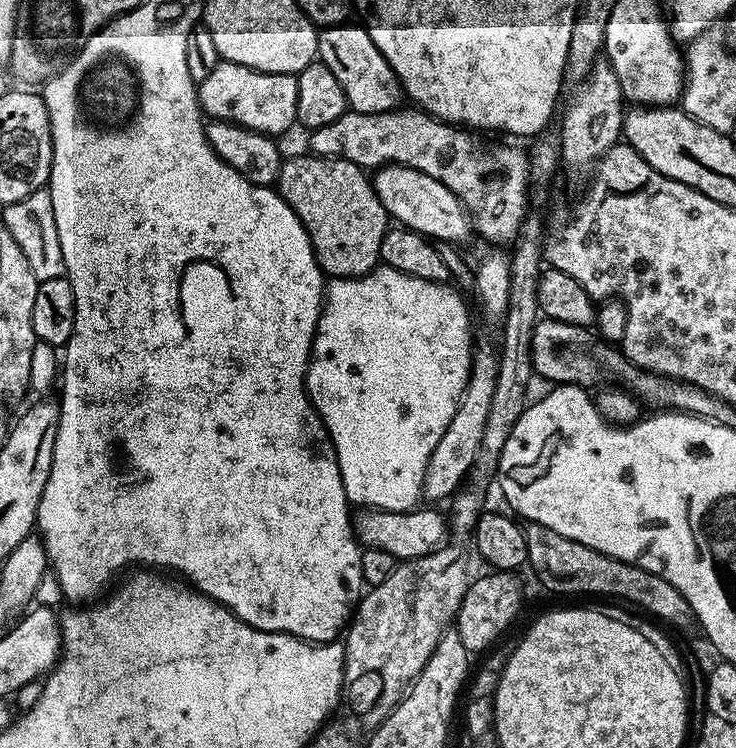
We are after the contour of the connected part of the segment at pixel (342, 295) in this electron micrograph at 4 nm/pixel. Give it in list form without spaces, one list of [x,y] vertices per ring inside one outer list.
[[[383,266],[365,276],[327,281],[324,306],[312,339],[306,387],[336,448],[349,505],[410,512],[421,503],[430,454],[438,446],[438,438],[446,434],[446,426],[450,426],[468,385],[474,335],[463,299],[451,283],[430,282]]]

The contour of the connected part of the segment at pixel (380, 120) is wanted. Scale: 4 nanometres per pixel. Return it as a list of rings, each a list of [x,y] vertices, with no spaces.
[[[415,106],[397,107],[391,112],[379,112],[378,114],[362,114],[361,112],[347,111],[343,112],[334,122],[330,122],[330,126],[322,126],[321,128],[311,129],[310,135],[312,136],[308,140],[311,155],[314,156],[341,156],[343,160],[349,160],[358,165],[359,168],[365,170],[375,170],[377,168],[383,168],[386,164],[405,164],[407,168],[413,168],[414,170],[422,170],[422,174],[430,174],[430,178],[438,178],[438,182],[442,182],[442,186],[446,186],[446,190],[450,190],[450,194],[454,194],[462,202],[462,206],[467,210],[468,215],[472,217],[472,226],[477,233],[480,232],[488,240],[493,240],[493,245],[504,246],[509,242],[515,241],[520,235],[520,223],[526,219],[526,213],[528,208],[528,188],[530,189],[530,156],[527,151],[524,152],[520,148],[515,148],[512,144],[496,144],[493,148],[484,149],[480,144],[472,144],[473,133],[465,130],[463,127],[455,124],[445,124],[443,120],[437,120],[434,116],[429,116],[426,112],[421,112],[419,108]]]

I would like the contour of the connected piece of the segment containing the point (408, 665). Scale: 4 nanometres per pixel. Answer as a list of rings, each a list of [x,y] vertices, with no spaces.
[[[441,546],[422,558],[397,563],[394,574],[390,574],[386,582],[371,585],[363,593],[347,625],[346,635],[342,640],[344,646],[342,700],[345,705],[348,703],[348,708],[356,715],[357,722],[365,724],[368,730],[376,729],[387,720],[404,693],[412,687],[418,674],[422,674],[426,662],[430,662],[434,654],[434,646],[438,646],[442,634],[449,631],[460,610],[460,603],[464,591],[468,589],[470,576],[464,573],[464,564],[460,561],[464,556],[463,550],[448,547]]]

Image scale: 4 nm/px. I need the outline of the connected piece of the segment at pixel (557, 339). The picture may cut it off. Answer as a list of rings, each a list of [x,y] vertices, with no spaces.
[[[547,318],[537,319],[532,331],[530,342],[530,354],[532,355],[532,370],[537,377],[544,380],[552,380],[553,385],[579,384],[591,385],[591,380],[599,372],[605,372],[613,376],[621,385],[636,384],[642,377],[641,369],[628,361],[619,347],[609,346],[600,338],[592,328],[574,326],[570,322],[558,322]]]

